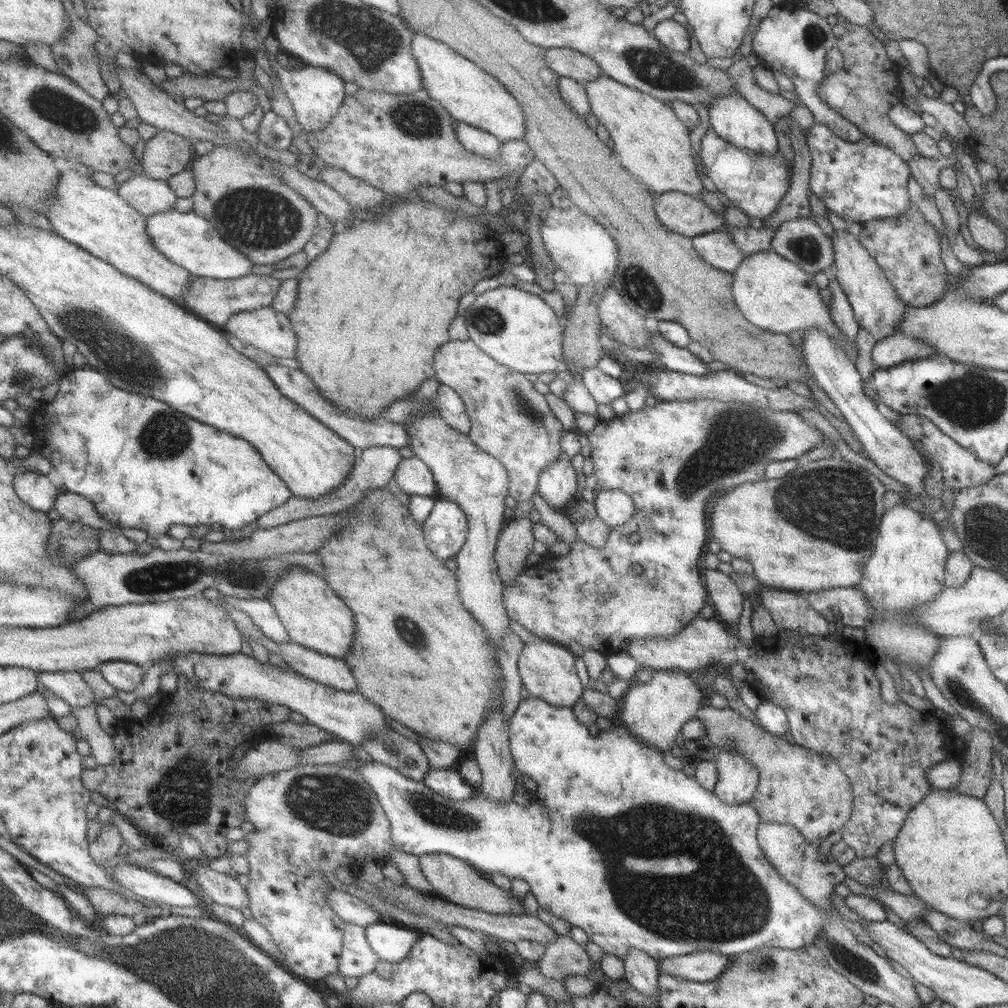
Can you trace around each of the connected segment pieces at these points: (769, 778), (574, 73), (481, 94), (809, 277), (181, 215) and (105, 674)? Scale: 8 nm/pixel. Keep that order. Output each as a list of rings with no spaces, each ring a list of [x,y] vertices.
[[[700,707],[697,717],[704,725],[705,735],[712,742],[715,751],[731,752],[747,758],[759,772],[760,778],[751,805],[756,809],[757,815],[764,822],[777,822],[778,824],[791,824],[800,831],[800,834],[810,844],[820,844],[831,833],[843,830],[843,826],[851,817],[854,808],[853,790],[850,779],[840,768],[835,758],[801,747],[799,744],[790,744],[784,736],[768,732],[759,724],[754,724],[748,717],[730,707],[714,708]]]
[[[550,48],[547,59],[560,76],[574,80],[587,82],[604,75],[592,57],[572,48]]]
[[[418,32],[414,38],[414,53],[422,69],[425,89],[457,120],[479,126],[504,142],[526,139],[527,116],[520,101],[487,69],[443,41]]]
[[[773,249],[745,256],[733,272],[731,289],[733,299],[744,318],[754,326],[784,335],[796,330],[817,328],[828,333],[850,358],[857,358],[856,342],[847,340],[832,320],[829,305],[822,300],[813,275]]]
[[[174,209],[155,214],[147,217],[147,225],[156,248],[195,276],[235,279],[250,275],[254,268],[255,262],[249,256],[230,244],[208,217],[195,210],[179,212]]]
[[[120,660],[106,662],[100,670],[104,681],[112,683],[118,690],[134,692],[145,683],[154,666],[153,662],[140,666],[134,662]]]

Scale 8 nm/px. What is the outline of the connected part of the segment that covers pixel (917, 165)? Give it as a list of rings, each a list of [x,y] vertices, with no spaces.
[[[953,152],[950,156],[932,159],[920,155],[908,162],[912,176],[924,189],[927,196],[934,198],[941,190],[939,174],[943,168],[954,167],[958,154]]]

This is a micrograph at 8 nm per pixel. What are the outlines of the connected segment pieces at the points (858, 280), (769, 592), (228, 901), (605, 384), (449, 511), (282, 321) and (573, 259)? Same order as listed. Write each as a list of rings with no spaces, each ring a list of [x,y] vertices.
[[[846,230],[834,231],[831,239],[835,279],[852,305],[859,326],[867,329],[876,339],[894,334],[896,325],[901,321],[908,305],[896,294],[893,284],[870,256],[868,249],[864,248],[859,237]]]
[[[774,587],[764,588],[760,592],[760,602],[773,616],[779,629],[793,630],[801,636],[820,637],[836,630],[836,623],[814,610],[802,593]]]
[[[198,863],[189,865],[195,867],[195,874],[192,875],[202,886],[204,894],[208,894],[214,903],[218,903],[225,909],[242,911],[251,907],[252,900],[248,888],[230,873],[216,872],[210,866],[198,866]]]
[[[597,366],[587,368],[583,378],[597,404],[612,404],[625,395],[621,380],[606,375]]]
[[[439,497],[436,508],[432,511],[432,516],[422,526],[431,549],[445,561],[457,558],[463,551],[471,532],[471,521],[468,513],[457,502],[441,497]]]
[[[274,305],[239,312],[232,317],[226,328],[244,343],[251,344],[280,359],[292,360],[292,363],[298,361],[300,337],[292,322],[291,313],[280,312]]]
[[[576,204],[570,209],[553,206],[552,210],[545,210],[543,221],[543,235],[552,258],[576,286],[600,281],[610,286],[618,266],[617,246],[616,241],[601,224]]]

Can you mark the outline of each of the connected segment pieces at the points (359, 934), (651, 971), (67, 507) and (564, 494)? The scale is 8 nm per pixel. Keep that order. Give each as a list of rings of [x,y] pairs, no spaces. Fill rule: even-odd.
[[[346,924],[345,948],[341,958],[342,974],[364,978],[364,975],[377,972],[382,961],[379,952],[368,939],[367,928],[358,924]]]
[[[631,951],[625,960],[625,979],[646,996],[659,994],[659,961],[646,952]]]
[[[65,490],[57,500],[55,509],[63,519],[80,522],[98,530],[116,530],[112,523],[106,521],[106,517],[100,515],[100,511],[93,500],[80,494]]]
[[[562,456],[558,463],[548,467],[541,478],[539,494],[556,510],[565,510],[578,501],[578,470],[572,458]]]

